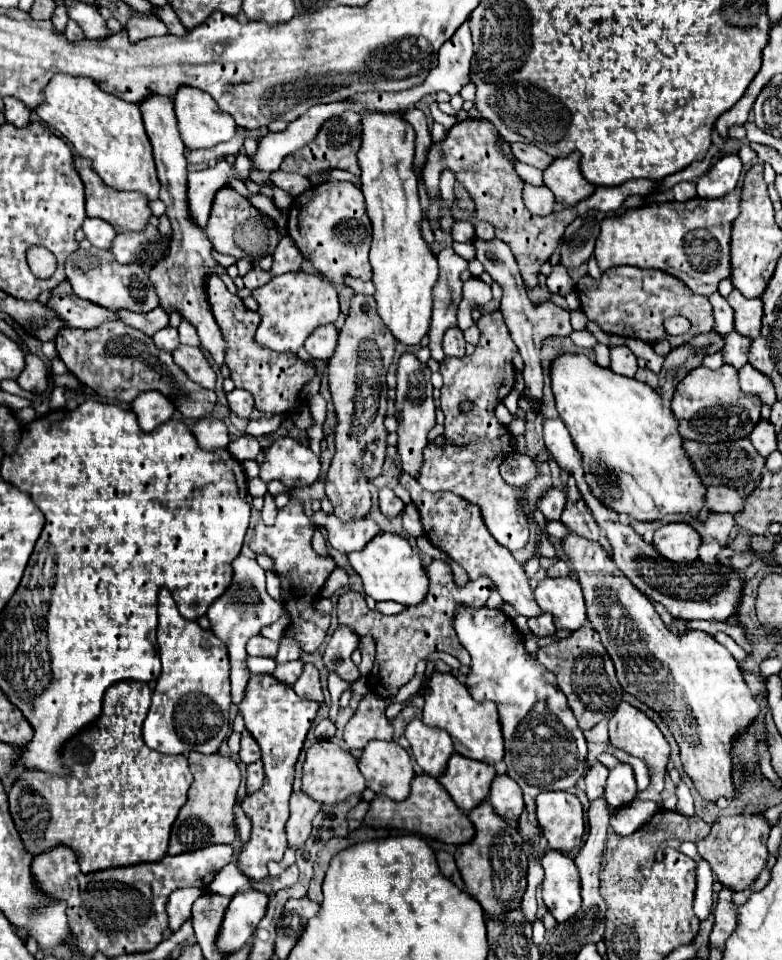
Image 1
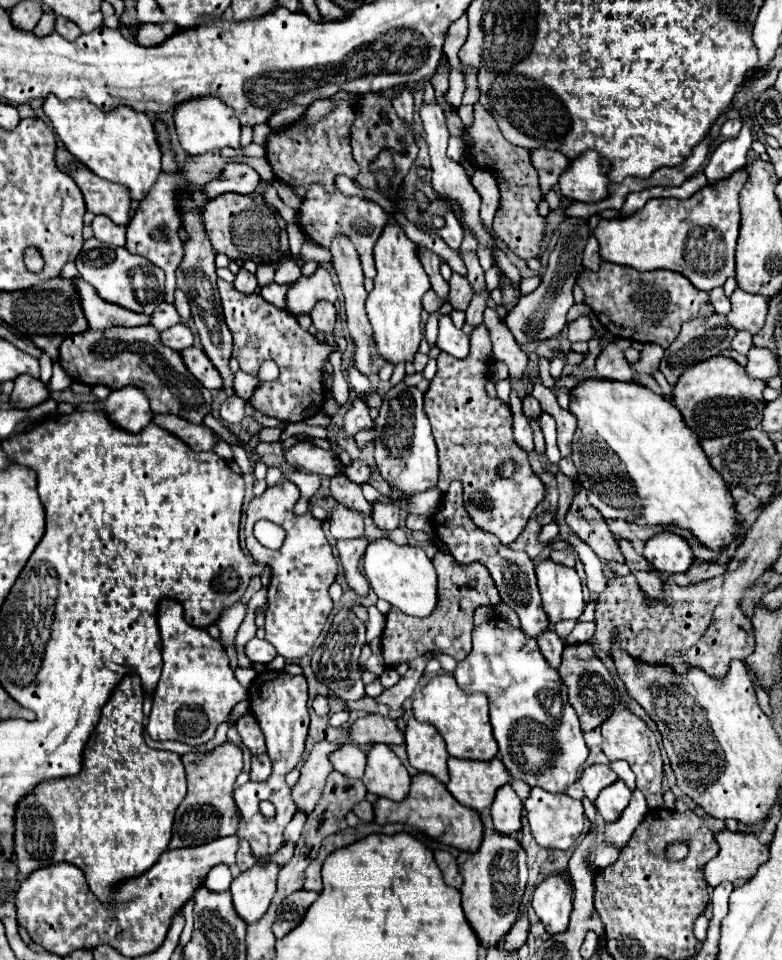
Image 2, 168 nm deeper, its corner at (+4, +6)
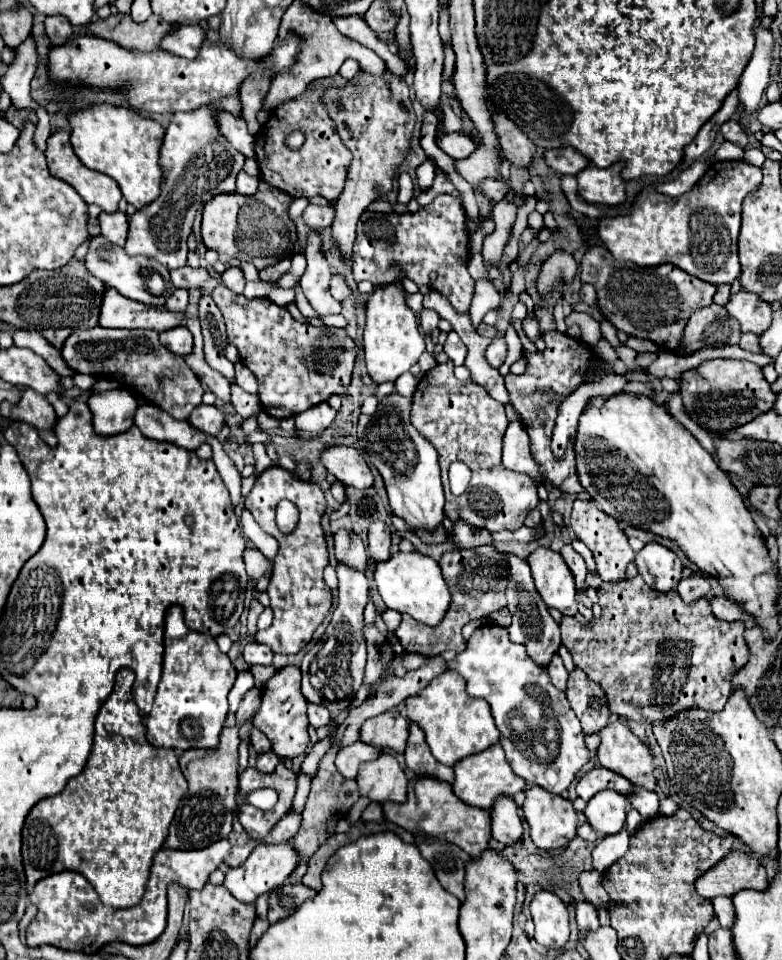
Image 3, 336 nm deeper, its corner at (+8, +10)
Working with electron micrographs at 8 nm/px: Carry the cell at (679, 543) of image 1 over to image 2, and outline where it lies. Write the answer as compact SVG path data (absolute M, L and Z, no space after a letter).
M662 532L650 538L644 548L644 558L652 564L652 568L656 568L662 580L672 574L686 572L694 562L688 542L672 532Z

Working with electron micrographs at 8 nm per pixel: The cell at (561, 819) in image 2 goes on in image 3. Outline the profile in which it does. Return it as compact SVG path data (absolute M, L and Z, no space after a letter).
M532 786L526 792L524 818L530 824L532 842L542 850L564 848L574 840L578 828L578 814L572 800L550 794L544 788Z

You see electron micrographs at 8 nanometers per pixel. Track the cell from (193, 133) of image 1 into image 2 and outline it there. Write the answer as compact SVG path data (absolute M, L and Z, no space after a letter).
M218 98L184 102L174 110L174 120L180 144L188 154L204 154L208 150L220 150L226 146L240 150L240 120L234 116L234 110L230 110Z

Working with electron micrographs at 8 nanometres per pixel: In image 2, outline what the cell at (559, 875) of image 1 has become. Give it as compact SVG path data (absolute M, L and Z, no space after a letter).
M560 874L548 876L536 886L532 908L548 934L554 936L566 932L572 914L572 894L570 884Z

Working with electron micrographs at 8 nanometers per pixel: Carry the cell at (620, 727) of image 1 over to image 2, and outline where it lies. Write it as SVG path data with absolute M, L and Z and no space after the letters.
M628 708L620 710L620 712L614 712L604 724L602 724L602 736L604 736L604 742L602 742L602 750L604 754L608 756L610 762L616 762L616 760L626 760L632 768L632 772L636 774L636 784L638 784L638 790L646 796L646 802L650 808L662 808L662 790L660 790L660 784L662 784L662 758L660 758L660 750L658 750L658 744L656 744L656 736L652 734L652 730L638 718L634 716Z

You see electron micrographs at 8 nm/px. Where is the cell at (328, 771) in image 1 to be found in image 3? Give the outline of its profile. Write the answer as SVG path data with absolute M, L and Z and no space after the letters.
M354 742L346 748L342 748L336 756L336 768L338 772L344 776L344 778L356 778L358 774L358 768L362 762L368 762L368 760L374 760L378 758L378 750L370 744L364 744L364 742Z

